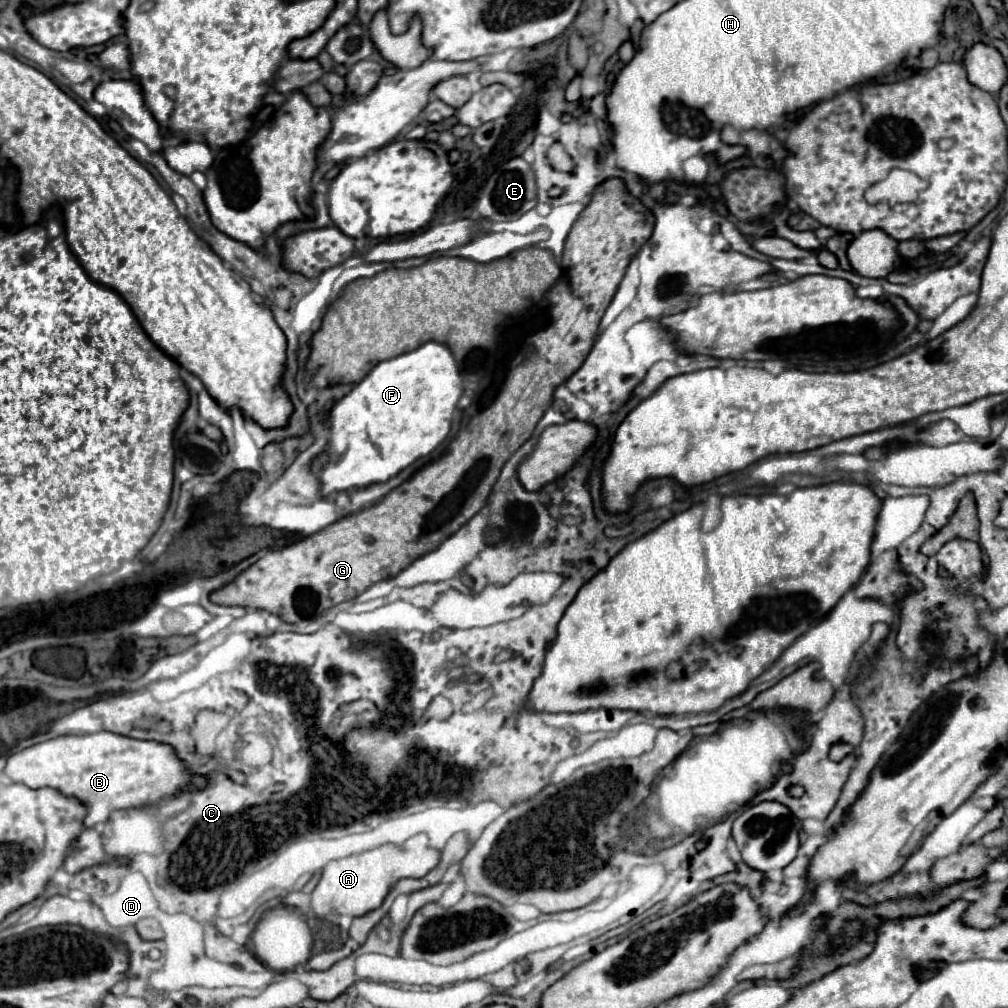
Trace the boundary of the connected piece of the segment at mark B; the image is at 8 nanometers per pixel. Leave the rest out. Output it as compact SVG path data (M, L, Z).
M99 731L85 737L57 737L33 747L15 751L7 757L3 775L13 783L23 783L29 789L53 787L65 797L77 799L87 807L83 825L107 821L115 809L135 809L157 803L175 795L181 789L203 787L201 777L189 775L183 761L175 757L171 745L157 741L137 741L109 731Z

